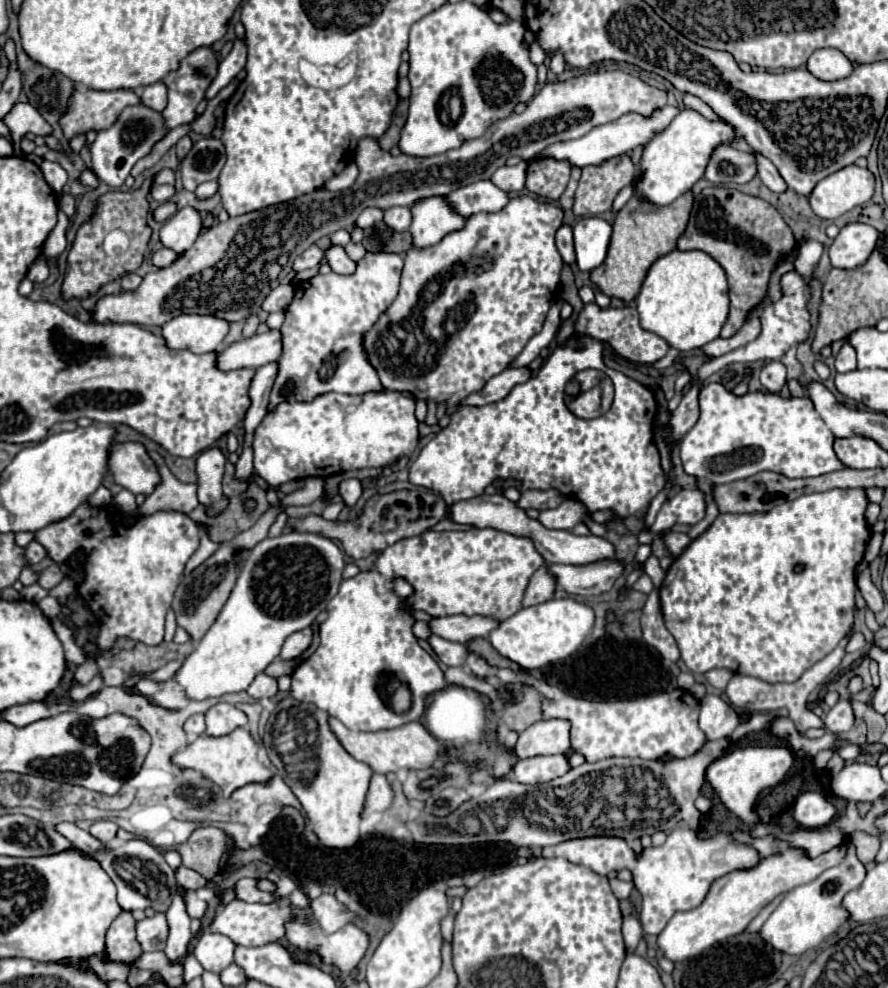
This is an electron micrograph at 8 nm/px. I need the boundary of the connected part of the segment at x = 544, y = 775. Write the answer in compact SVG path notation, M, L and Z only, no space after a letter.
M564 754L534 756L514 764L514 778L522 784L544 784L570 772L570 762Z

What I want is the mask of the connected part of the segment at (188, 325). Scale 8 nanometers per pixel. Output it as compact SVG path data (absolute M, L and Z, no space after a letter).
M180 314L162 326L162 336L170 348L184 348L194 354L218 350L228 334L230 322L214 316Z

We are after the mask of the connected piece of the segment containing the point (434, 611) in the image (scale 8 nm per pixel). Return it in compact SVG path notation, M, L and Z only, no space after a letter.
M472 528L472 530L452 530L452 532L424 532L412 538L404 538L394 546L388 546L374 562L374 570L380 574L380 580L394 588L396 580L406 580L414 590L406 598L406 604L412 610L424 610L430 616L484 616L498 622L510 618L522 608L522 598L528 588L532 574L544 564L542 554L536 550L530 538L516 534L506 534L490 528Z

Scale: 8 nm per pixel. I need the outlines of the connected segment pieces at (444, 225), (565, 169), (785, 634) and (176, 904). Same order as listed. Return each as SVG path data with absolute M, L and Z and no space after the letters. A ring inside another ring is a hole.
M446 196L422 198L410 206L412 224L410 234L414 238L414 246L426 248L440 242L450 230L460 230L464 226L464 218L454 210Z
M536 158L528 164L526 188L542 198L558 200L570 178L570 162L556 158Z
M828 490L820 494L806 494L792 502L784 502L782 506L776 506L774 510L770 510L770 514L720 514L702 536L692 540L690 546L672 562L660 588L660 602L666 628L676 638L682 660L690 668L690 672L704 674L714 668L728 668L732 672L756 676L766 682L794 682L802 676L804 670L808 670L814 662L818 662L830 650L834 650L838 642L848 636L854 620L854 588L856 588L854 568L862 560L864 548L870 540L868 524L864 520L866 506L868 506L866 490ZM796 564L802 564L804 572L796 574L794 572Z
M176 888L176 894L172 898L172 904L166 910L166 920L170 926L170 934L168 934L168 942L164 948L164 954L170 960L178 960L186 954L188 950L188 942L192 938L190 932L190 916L186 912L186 902L184 902L186 890L184 888Z

